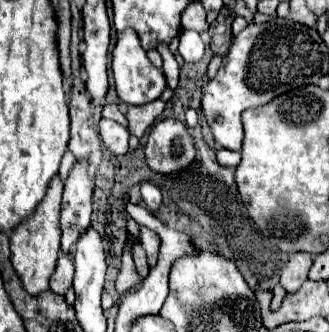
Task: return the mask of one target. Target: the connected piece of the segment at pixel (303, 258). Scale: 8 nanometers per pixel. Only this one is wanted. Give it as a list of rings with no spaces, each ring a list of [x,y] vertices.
[[[307,252],[291,254],[289,260],[287,260],[287,264],[281,270],[279,284],[287,292],[297,292],[301,288],[301,284],[307,280],[309,266],[311,266],[311,254],[307,254]]]

